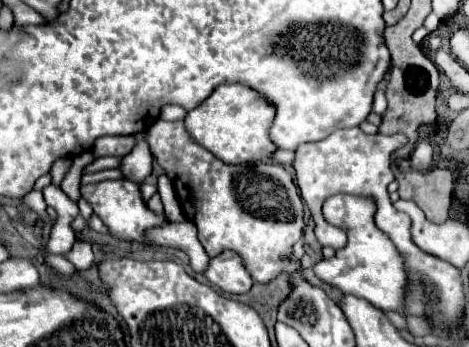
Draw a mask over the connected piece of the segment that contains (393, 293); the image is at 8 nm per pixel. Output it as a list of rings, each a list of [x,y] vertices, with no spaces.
[[[339,194],[339,196],[331,196],[323,204],[323,214],[331,224],[339,224],[341,228],[347,228],[349,242],[345,248],[337,250],[333,258],[317,262],[313,266],[315,274],[323,282],[339,288],[343,294],[355,294],[359,298],[369,300],[373,306],[385,312],[397,312],[405,318],[407,316],[405,314],[405,288],[407,288],[405,260],[397,252],[391,238],[375,226],[373,222],[375,204],[371,204],[369,198]]]

